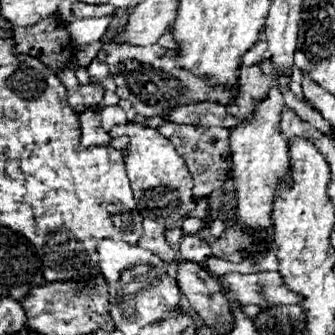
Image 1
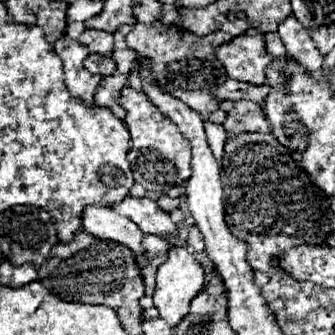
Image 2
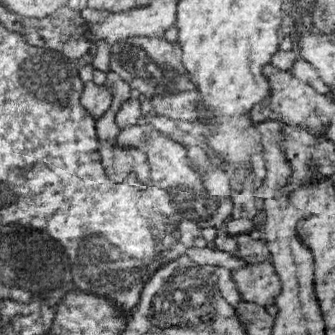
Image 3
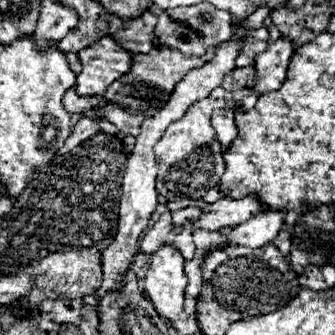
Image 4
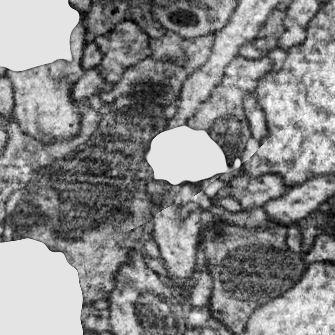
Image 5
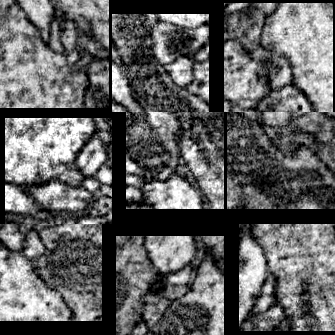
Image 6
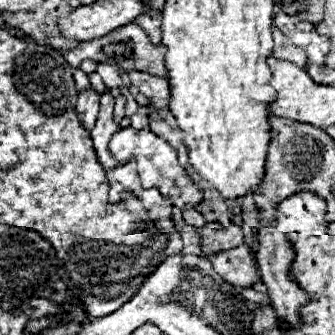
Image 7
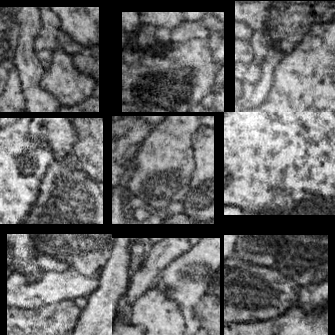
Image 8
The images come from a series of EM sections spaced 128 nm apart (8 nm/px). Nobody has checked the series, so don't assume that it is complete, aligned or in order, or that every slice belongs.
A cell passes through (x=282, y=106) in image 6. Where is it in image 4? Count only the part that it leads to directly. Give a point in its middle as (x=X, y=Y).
(x=75, y=105)

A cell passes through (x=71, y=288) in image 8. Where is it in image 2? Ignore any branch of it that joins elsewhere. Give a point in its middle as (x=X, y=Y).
(x=329, y=267)

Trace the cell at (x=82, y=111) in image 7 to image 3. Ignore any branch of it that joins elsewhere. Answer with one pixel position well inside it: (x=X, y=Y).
(x=96, y=99)

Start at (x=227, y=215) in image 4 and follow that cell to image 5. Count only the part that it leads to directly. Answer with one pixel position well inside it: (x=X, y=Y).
(x=256, y=193)

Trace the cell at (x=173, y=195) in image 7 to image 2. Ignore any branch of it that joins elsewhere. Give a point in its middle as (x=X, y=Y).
(x=161, y=158)

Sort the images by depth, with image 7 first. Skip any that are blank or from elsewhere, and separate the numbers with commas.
7, 3, 1, 8, 2, 4, 5, 6

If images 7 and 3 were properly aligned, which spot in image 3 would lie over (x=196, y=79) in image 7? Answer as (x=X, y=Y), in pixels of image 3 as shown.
(x=206, y=88)

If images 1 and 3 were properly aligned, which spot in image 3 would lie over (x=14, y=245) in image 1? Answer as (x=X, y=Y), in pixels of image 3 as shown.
(x=45, y=241)

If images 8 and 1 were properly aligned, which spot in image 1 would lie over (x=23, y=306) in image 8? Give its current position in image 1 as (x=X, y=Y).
(x=309, y=308)

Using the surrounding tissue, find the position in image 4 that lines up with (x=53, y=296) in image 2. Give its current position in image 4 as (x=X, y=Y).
(x=288, y=312)

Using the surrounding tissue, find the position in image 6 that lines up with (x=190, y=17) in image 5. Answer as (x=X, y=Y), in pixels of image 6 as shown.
(x=153, y=53)

